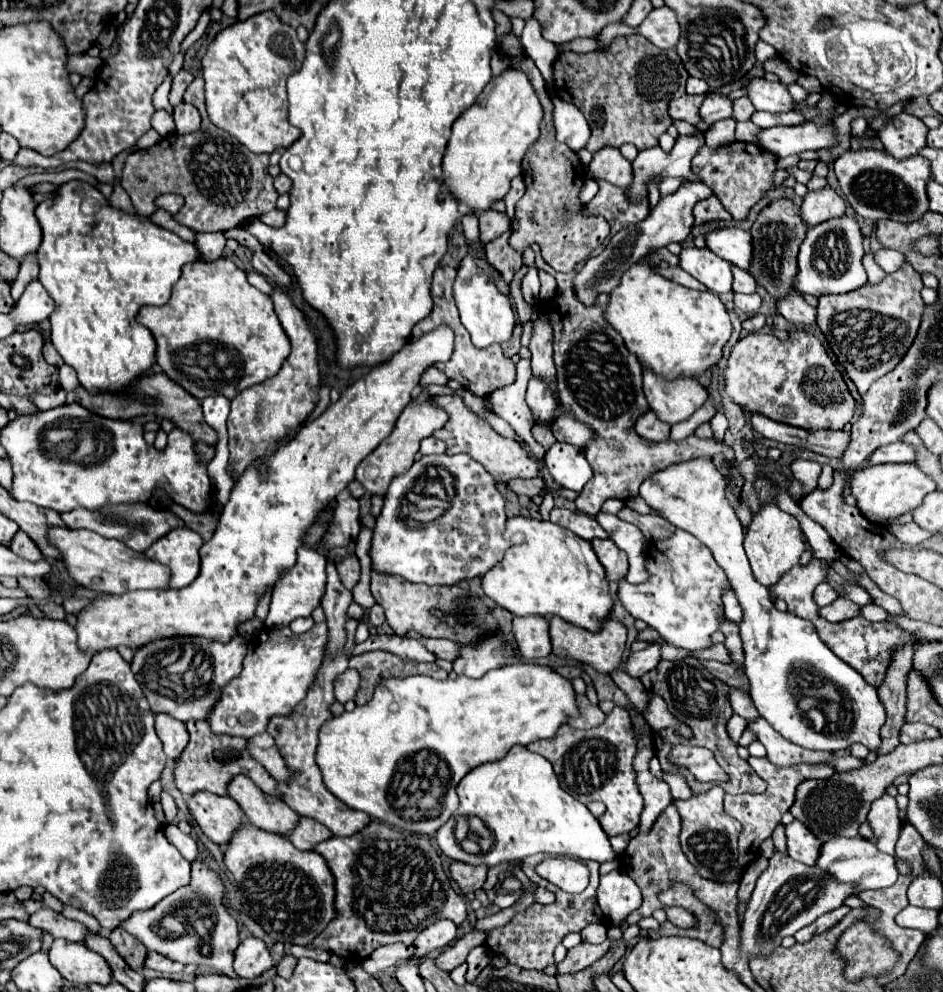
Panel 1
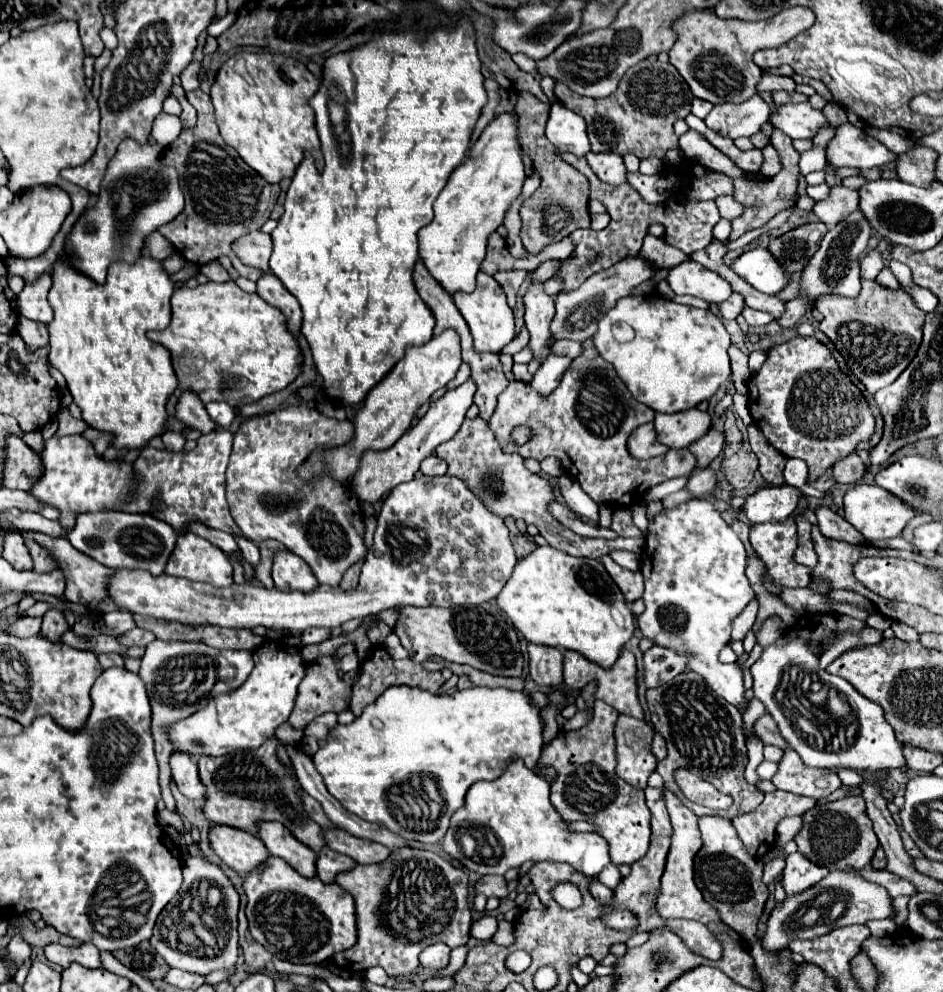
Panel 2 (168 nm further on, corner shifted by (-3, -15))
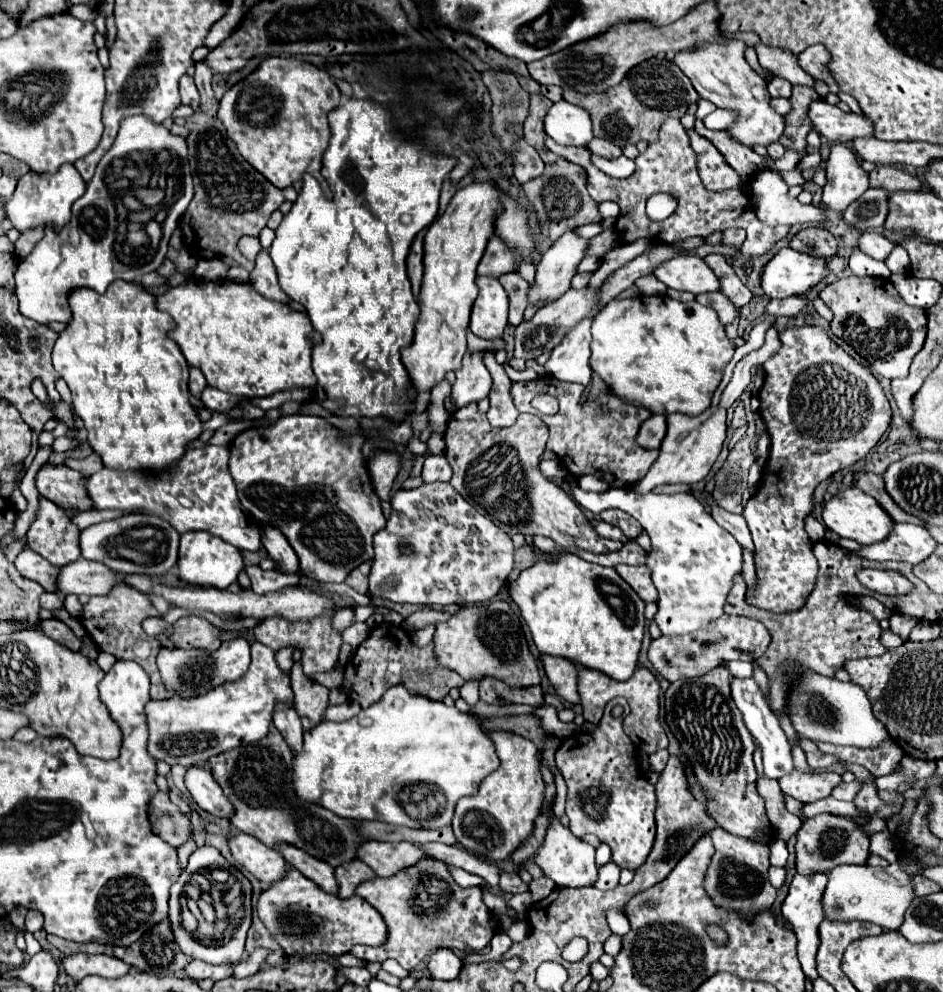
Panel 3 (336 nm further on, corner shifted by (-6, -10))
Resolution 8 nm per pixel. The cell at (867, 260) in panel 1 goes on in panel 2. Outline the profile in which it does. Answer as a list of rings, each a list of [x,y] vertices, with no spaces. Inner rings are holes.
[[[870,251],[862,261],[860,261],[860,269],[862,269],[862,279],[870,279],[874,281],[876,275],[884,269],[882,257],[878,251]]]

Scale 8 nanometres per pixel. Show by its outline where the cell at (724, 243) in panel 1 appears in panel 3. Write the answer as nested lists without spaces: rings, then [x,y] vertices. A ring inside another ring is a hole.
[[[793,248],[779,250],[765,266],[761,286],[769,298],[789,298],[807,294],[829,274],[825,258],[815,258]]]

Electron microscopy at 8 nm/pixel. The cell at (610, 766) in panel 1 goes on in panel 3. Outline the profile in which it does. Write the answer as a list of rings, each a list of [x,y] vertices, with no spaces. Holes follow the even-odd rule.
[[[611,700],[599,728],[593,734],[585,732],[565,738],[555,760],[569,790],[567,816],[571,832],[579,838],[595,834],[601,842],[611,846],[611,860],[619,868],[637,870],[647,860],[655,840],[657,796],[655,786],[647,782],[637,764],[633,742],[623,732],[625,716],[627,700]]]

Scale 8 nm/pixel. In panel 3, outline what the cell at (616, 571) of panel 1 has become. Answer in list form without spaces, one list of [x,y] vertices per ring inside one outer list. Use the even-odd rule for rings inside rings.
[[[619,564],[615,566],[615,570],[619,572],[619,576],[645,600],[645,602],[657,602],[659,594],[657,588],[653,586],[651,580],[651,570],[643,564],[643,566],[625,566]]]

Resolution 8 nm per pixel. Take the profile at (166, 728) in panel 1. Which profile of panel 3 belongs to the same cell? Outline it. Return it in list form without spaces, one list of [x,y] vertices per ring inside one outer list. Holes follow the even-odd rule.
[[[191,768],[185,776],[185,786],[191,792],[193,800],[209,814],[217,818],[231,818],[235,814],[233,804],[223,796],[223,790],[213,780],[211,772],[205,768]]]

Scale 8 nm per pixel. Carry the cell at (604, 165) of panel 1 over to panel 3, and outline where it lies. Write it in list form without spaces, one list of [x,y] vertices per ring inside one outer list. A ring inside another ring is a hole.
[[[593,138],[589,142],[589,150],[595,152],[595,154],[599,154],[599,156],[605,156],[605,158],[617,158],[617,156],[621,156],[621,148],[615,146],[607,138]]]

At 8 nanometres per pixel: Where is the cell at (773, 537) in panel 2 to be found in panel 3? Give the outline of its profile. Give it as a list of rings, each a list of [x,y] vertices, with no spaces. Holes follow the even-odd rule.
[[[811,324],[785,328],[779,332],[779,340],[779,352],[763,364],[765,382],[759,390],[759,414],[765,420],[771,438],[769,458],[765,462],[765,470],[761,472],[761,486],[749,498],[743,510],[755,544],[753,560],[757,572],[755,588],[747,590],[745,600],[747,604],[769,612],[793,612],[805,606],[817,582],[819,566],[813,558],[813,544],[803,528],[805,518],[815,508],[813,492],[819,482],[843,468],[853,466],[869,454],[869,450],[881,440],[891,424],[891,406],[883,386],[871,374],[871,370],[851,358],[839,344],[835,344],[823,328]]]

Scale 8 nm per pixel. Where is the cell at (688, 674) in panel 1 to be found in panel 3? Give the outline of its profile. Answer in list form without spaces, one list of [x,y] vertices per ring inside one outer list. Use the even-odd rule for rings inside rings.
[[[721,666],[703,678],[673,682],[665,694],[665,720],[677,736],[681,752],[693,764],[697,780],[711,798],[707,806],[717,824],[735,836],[769,846],[773,842],[771,824],[763,798],[757,792],[757,772],[753,768],[755,740],[731,698],[731,678],[729,668]]]

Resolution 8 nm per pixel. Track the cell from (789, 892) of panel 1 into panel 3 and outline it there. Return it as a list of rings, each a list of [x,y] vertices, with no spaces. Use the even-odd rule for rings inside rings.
[[[889,864],[889,868],[871,868],[871,866],[837,866],[837,870],[829,876],[825,896],[823,896],[823,912],[825,918],[835,920],[865,920],[879,924],[885,930],[897,930],[903,924],[905,910],[915,898],[913,876],[903,872],[897,864]]]

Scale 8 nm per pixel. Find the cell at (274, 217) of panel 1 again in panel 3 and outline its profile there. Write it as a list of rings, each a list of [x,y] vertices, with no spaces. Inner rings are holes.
[[[241,238],[241,240],[239,240],[239,250],[241,250],[251,262],[255,262],[255,256],[259,254],[261,244],[259,244],[257,238]]]

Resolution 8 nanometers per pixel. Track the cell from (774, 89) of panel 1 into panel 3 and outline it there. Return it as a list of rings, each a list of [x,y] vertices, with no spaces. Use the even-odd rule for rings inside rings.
[[[825,100],[811,104],[809,118],[813,122],[813,128],[829,142],[851,144],[855,138],[873,136],[873,122],[867,116],[843,112],[839,106],[831,106]]]

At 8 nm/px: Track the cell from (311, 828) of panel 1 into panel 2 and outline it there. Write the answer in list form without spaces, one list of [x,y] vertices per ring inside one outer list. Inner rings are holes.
[[[322,847],[318,851],[318,859],[316,859],[316,875],[324,881],[330,883],[334,881],[336,873],[340,871],[348,871],[350,867],[354,867],[354,859],[350,859],[348,855],[342,855],[338,851],[332,851],[330,847]]]

